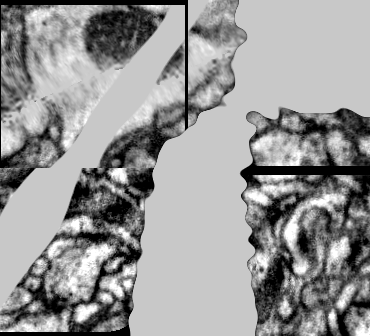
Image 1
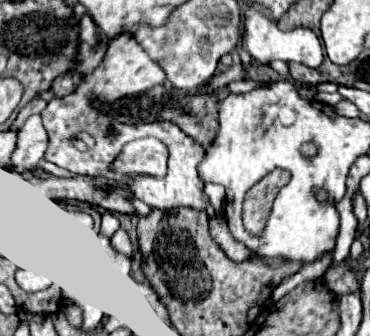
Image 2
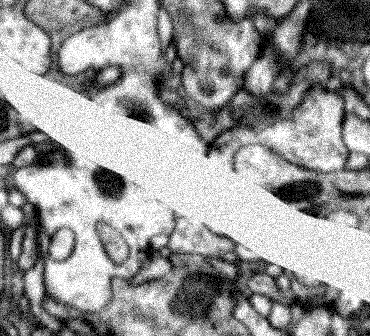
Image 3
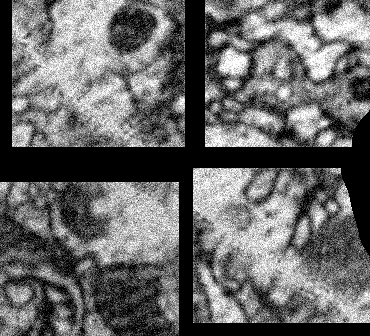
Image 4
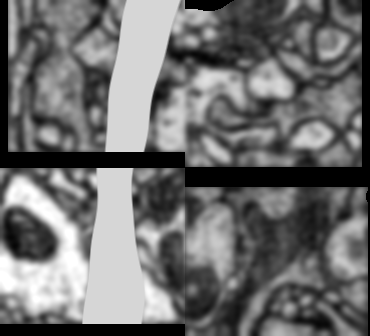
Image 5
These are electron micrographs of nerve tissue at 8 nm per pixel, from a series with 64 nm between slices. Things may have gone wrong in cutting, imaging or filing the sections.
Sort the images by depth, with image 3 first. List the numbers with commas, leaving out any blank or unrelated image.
3, 2, 4, 5, 1

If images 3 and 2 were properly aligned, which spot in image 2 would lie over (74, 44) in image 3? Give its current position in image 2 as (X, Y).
(306, 37)

